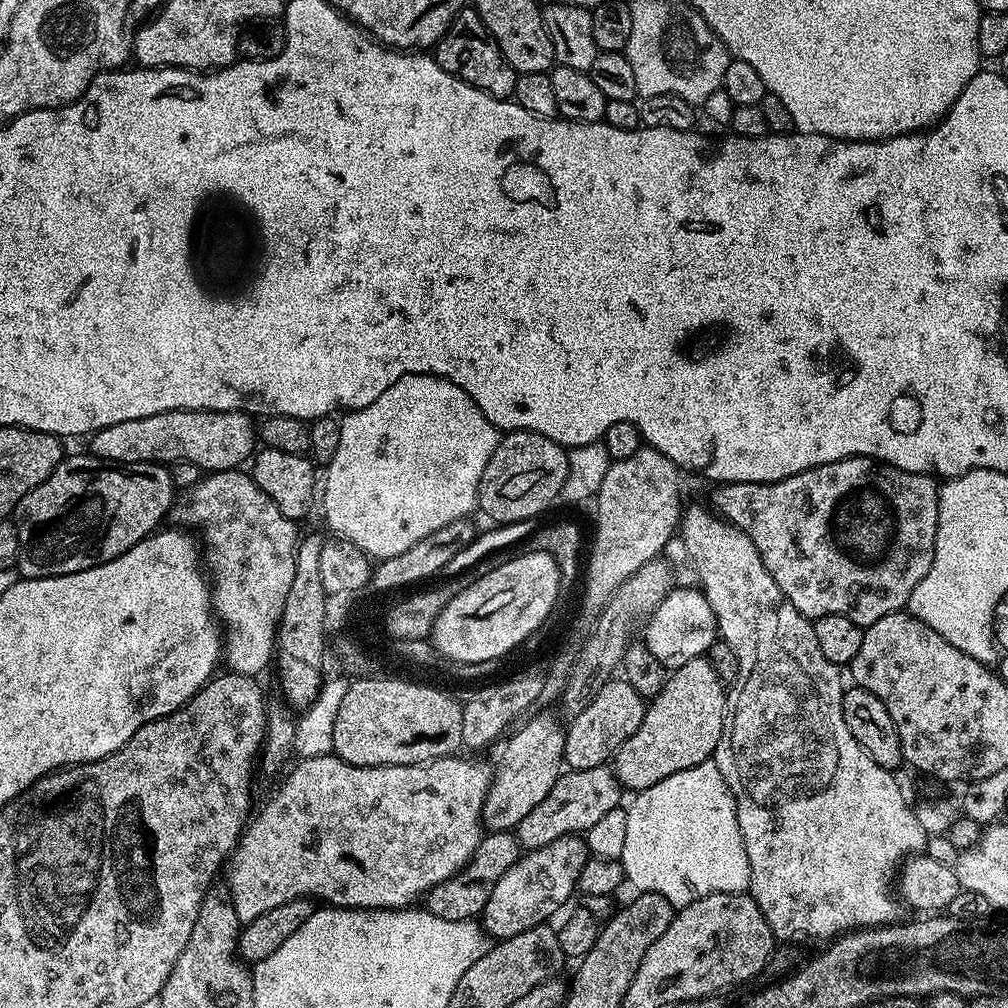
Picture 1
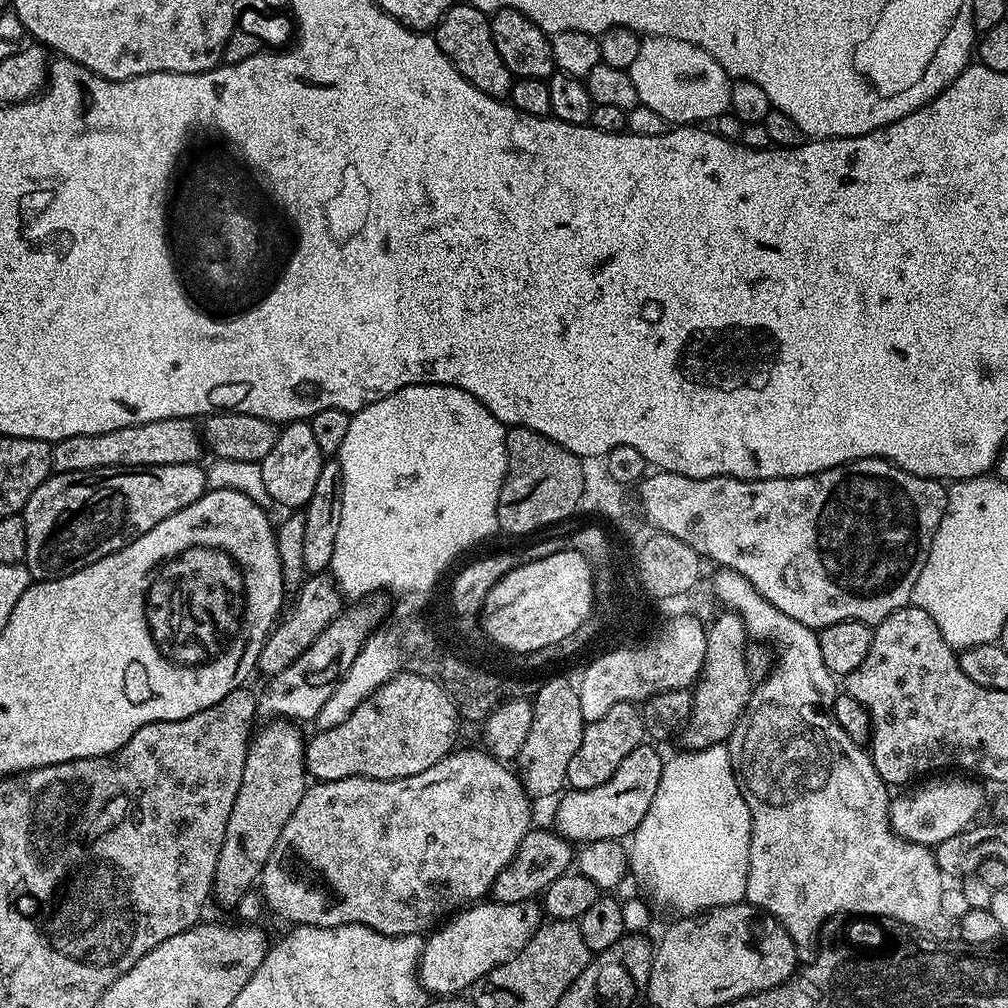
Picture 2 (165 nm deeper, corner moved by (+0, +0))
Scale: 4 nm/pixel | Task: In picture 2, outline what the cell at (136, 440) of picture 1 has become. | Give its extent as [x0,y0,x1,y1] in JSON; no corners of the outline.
[50,419,202,472]

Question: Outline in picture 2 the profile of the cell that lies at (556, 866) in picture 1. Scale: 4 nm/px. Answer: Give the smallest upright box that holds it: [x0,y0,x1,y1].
[418,901,541,998]

